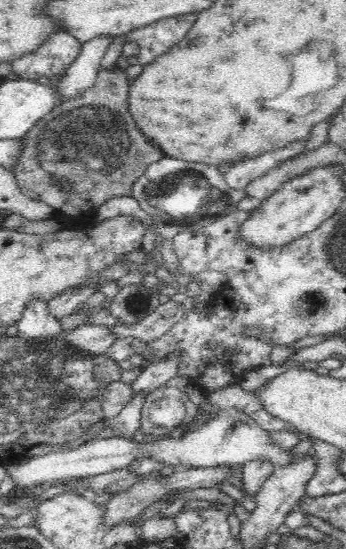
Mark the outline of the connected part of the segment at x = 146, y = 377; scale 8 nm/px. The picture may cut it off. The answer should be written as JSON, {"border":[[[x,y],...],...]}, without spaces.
{"border":[[[173,351],[164,359],[144,365],[144,369],[131,384],[133,395],[143,393],[143,397],[146,398],[156,388],[164,386],[168,380],[177,376],[177,364],[179,364],[179,355]]]}

